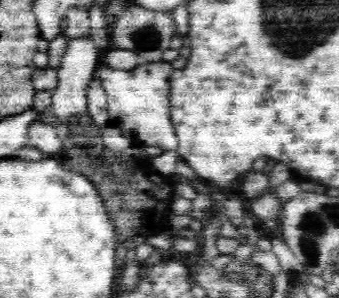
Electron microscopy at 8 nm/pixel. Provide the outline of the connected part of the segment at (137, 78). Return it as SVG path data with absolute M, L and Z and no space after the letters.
M172 61L144 62L131 70L101 68L100 81L107 97L108 124L120 128L120 132L136 146L159 146L162 150L177 150L179 142L172 121L173 88Z

